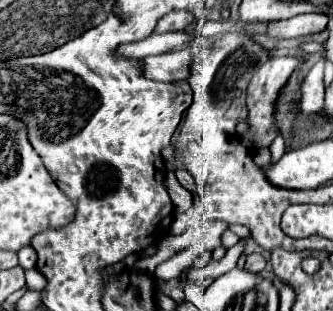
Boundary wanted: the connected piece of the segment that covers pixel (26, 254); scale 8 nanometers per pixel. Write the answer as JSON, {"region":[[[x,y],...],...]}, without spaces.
{"region":[[[25,246],[18,251],[19,265],[25,270],[36,267],[37,253],[32,246]]]}

